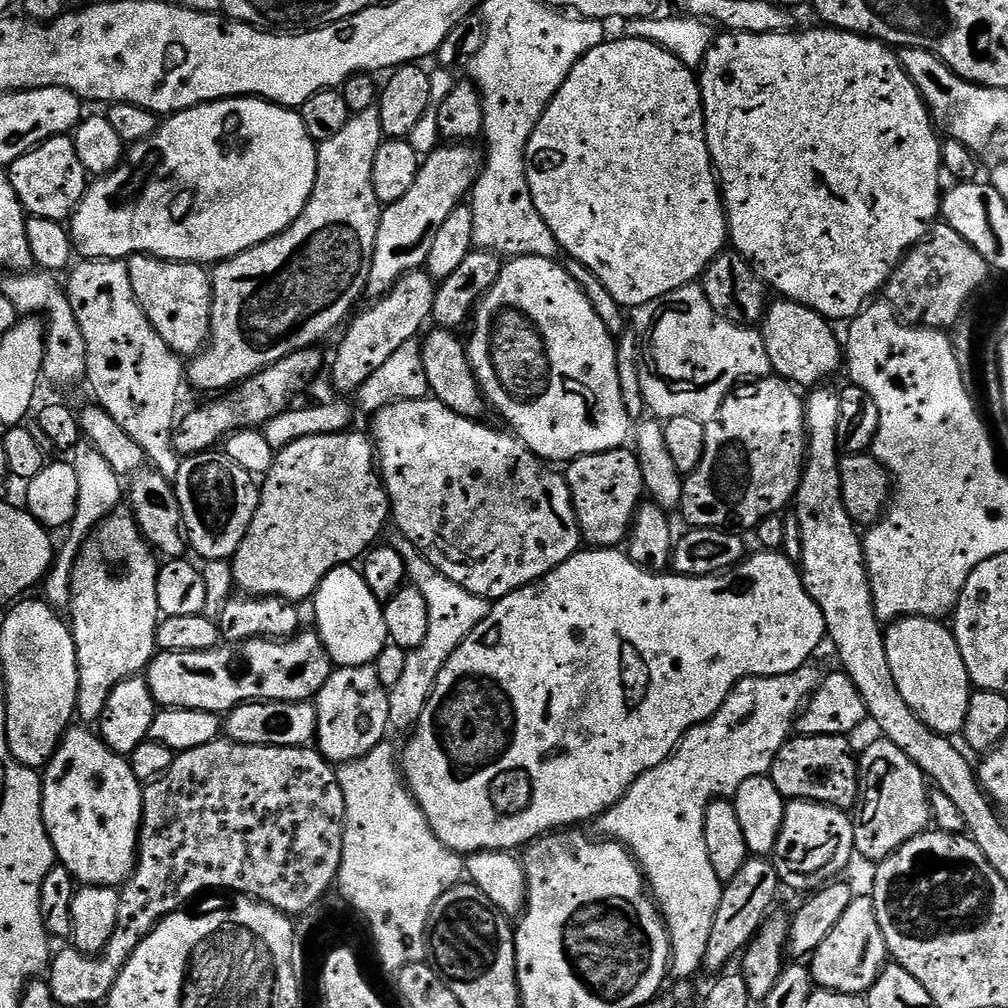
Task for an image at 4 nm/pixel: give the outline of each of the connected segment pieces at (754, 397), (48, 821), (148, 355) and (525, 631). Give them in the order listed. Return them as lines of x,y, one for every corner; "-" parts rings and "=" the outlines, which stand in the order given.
773,374
741,383
724,399
715,418
705,423
706,450
698,470
684,476
679,511
684,512
692,528
754,530
766,518
783,513
783,508
795,501
808,454
805,401
799,394
787,380
=
73,726
65,732
60,749
43,769
42,783
42,818
57,861
70,870
81,885
101,884
115,888
127,882
136,868
140,827
144,822
144,788
131,763
121,753
111,752
95,731
=
85,259
80,263
84,264
77,263
71,269
72,277
66,280
66,291
74,318
78,318
78,326
82,326
82,338
86,338
86,384
92,387
96,395
95,403
105,408
110,418
114,418
114,422
118,422
118,426
122,426
122,430
126,430
126,434
130,434
130,438
142,446
151,467
161,472
167,480
175,481
181,457
172,444
172,433
178,423
176,407
180,404
180,387
186,384
185,361
170,346
166,346
166,342
162,342
138,306
134,286
130,286
130,270
124,260
=
616,548
581,550
575,552
566,562
559,564
553,572
546,573
541,580
535,580
533,584
528,584
525,588
520,588
517,592
511,592
509,596
503,596
500,600
495,601
489,607
488,617
482,622
478,622
478,626
474,626
474,630
464,639
462,646
458,646
458,650
454,650
454,654
450,654
446,666
438,674
436,685
426,702
426,706
422,710
420,720
411,733
411,736
413,735
412,741
405,746
404,752
402,748
402,771
408,789
411,790
412,797
418,802
420,809
426,814
426,818
430,822
430,826
437,838
449,850
461,854
471,854
473,852
512,852
513,850
517,850
516,848
521,847
520,849
523,849
525,846
531,844
532,841
540,839
541,836
548,835
549,832
564,830
569,826
583,825
580,824
583,820
593,819
592,821
595,821
597,818
603,816
608,809
613,808
628,793
634,781
642,774
646,774
646,770
650,770
654,766
661,764
663,760
667,760
675,752
676,747
680,745
685,734
693,726
703,724
704,721
712,719
714,713
726,702
726,698
732,693
732,689
735,688
740,680
747,680
749,676
788,676
792,672
797,672
799,668
805,667
811,661
808,659
819,650
820,643
825,643
826,640
828,627
824,621
822,610
816,605
814,598
810,598
799,567
797,567
791,558
784,555
783,551
756,550
756,553
751,556
752,553
743,562
737,564
736,567
730,568
718,576
678,576
675,574
647,572
644,568
639,568
627,554

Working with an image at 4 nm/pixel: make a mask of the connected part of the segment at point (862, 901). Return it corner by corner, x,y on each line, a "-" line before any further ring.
857,895
850,902
846,914
838,921
838,926
830,930
826,942
810,957
812,983
816,988
825,988
846,994
866,994
878,982
885,964
889,963
886,938
878,926
876,911
871,895

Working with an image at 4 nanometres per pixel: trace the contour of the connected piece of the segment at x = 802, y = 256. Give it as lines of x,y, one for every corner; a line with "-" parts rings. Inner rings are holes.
831,26
819,27
813,32
793,30
746,34
725,31
720,34
724,36
717,35
704,59
704,67
698,72
700,100
704,103
704,129
708,135
712,166
716,170
724,210
728,214
731,247
756,269
769,289
777,288
781,297
812,308
819,316
827,316
829,321
848,322
864,311
880,287
881,291
891,281
900,261
931,233
937,223
942,212
942,140
936,137
933,113
928,111
924,97
900,65
899,55
889,45
868,34
841,32

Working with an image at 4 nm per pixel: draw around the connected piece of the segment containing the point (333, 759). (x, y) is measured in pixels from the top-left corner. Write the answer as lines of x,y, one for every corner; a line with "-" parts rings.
354,666
353,668
337,667
332,677
322,686
322,690
316,697
316,734
315,747
321,756
333,766
349,764
374,750
380,744
385,743
387,732
390,732
388,719
390,718
390,702
388,701
389,689
382,686
375,667

